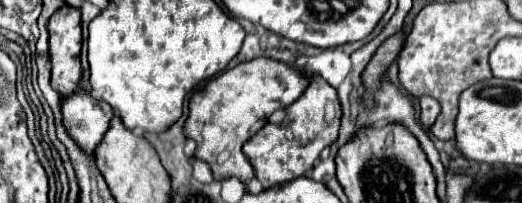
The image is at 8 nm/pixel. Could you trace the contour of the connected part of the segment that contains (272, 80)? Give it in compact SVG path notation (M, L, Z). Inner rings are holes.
M269 58L243 62L211 78L189 100L189 118L183 126L183 132L187 138L197 142L193 156L211 166L213 180L217 182L223 178L237 178L241 182L253 180L253 168L241 152L241 146L249 140L249 136L267 124L275 110L293 104L305 92L305 88L307 80L299 70L281 62L271 62Z

